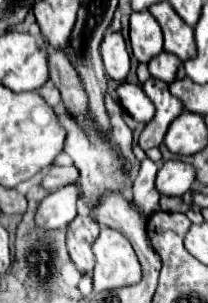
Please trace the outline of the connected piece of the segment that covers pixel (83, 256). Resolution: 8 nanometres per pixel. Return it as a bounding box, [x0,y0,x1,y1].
[68,216,100,274]

